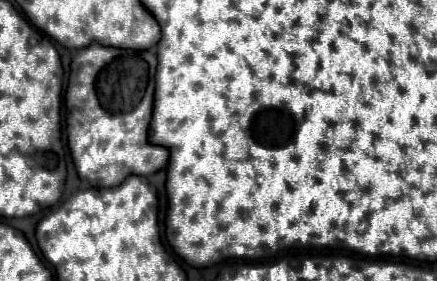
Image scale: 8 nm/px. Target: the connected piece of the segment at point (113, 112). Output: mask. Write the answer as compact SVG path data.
M91 43L89 47L79 49L77 55L73 57L65 93L67 141L79 177L87 179L93 187L115 187L129 175L151 175L167 165L169 151L165 147L151 145L147 139L153 113L155 69L157 69L157 55L153 51L117 49Z

